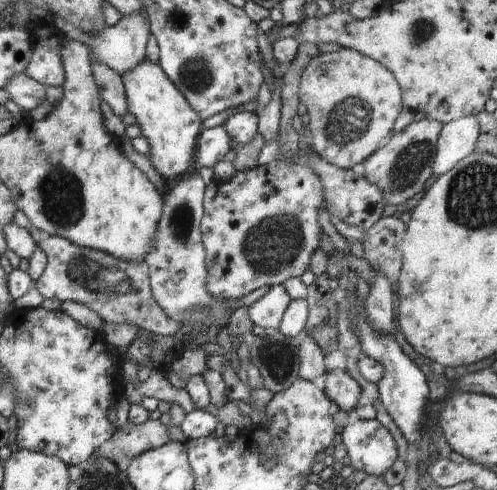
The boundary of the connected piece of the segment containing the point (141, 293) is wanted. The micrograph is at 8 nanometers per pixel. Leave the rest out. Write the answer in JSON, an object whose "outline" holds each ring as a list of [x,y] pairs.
{"outline":[[[44,235],[38,247],[46,254],[47,264],[42,277],[34,282],[34,286],[44,299],[79,302],[97,312],[105,324],[129,323],[148,330],[153,336],[161,334],[180,338],[180,324],[169,318],[154,299],[148,266],[144,262],[120,261],[100,250],[78,247],[59,235]]]}

